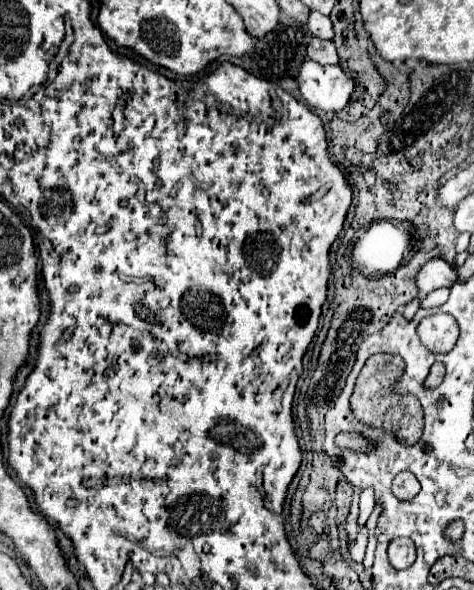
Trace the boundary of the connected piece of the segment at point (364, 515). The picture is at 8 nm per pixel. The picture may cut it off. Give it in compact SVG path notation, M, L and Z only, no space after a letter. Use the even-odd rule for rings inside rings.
M372 488L362 490L362 492L360 492L360 516L358 516L358 526L360 526L360 528L366 526L366 520L368 520L368 516L372 514L374 506L376 506L376 502L374 502L374 492L372 492Z

